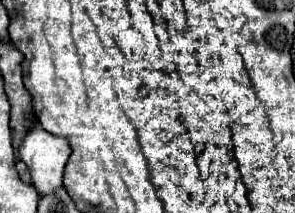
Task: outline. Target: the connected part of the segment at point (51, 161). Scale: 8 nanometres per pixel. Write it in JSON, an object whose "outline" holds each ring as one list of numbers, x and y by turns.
{"outline":[[37,118,19,146,19,158,29,166,33,186,39,194,53,194,63,186,63,168,69,154,69,142,43,130]]}

